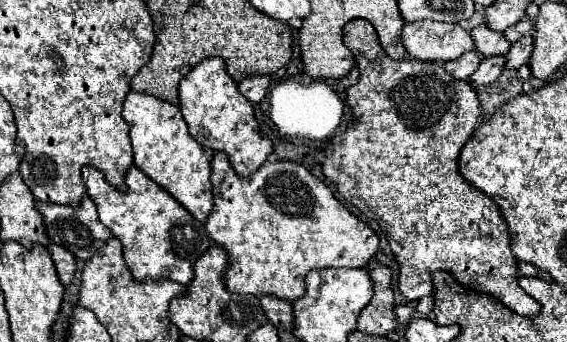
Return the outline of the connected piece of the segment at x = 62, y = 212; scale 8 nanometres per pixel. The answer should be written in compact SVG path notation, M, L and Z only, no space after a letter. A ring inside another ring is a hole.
M88 195L82 197L80 205L72 207L72 205L58 205L58 203L42 203L36 201L36 209L42 213L42 221L44 221L44 231L48 235L48 239L56 245L66 247L74 257L78 259L90 259L90 255L96 255L100 251L100 247L112 237L112 233L98 221L94 203L90 201Z

